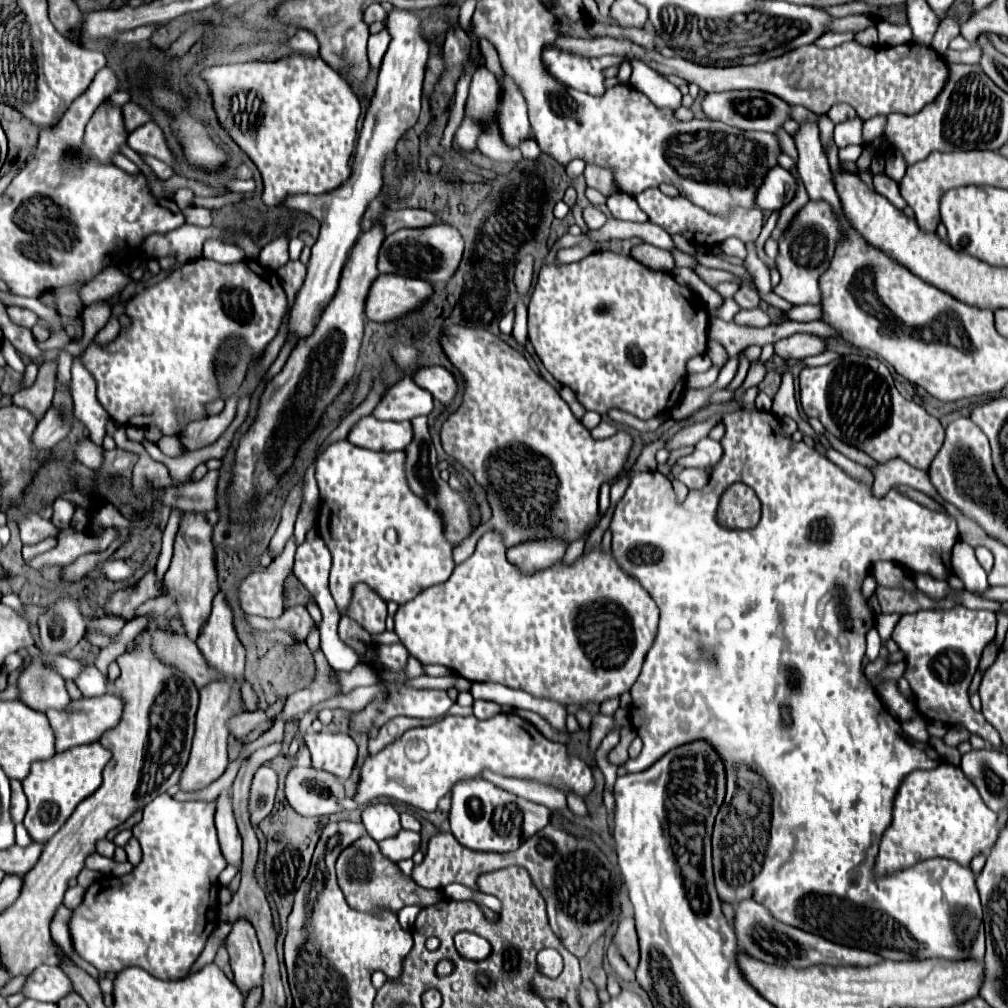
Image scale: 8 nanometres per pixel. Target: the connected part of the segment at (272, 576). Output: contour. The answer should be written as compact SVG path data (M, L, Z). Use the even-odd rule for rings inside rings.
M294 538L288 540L280 558L276 558L262 574L250 574L240 584L240 604L246 614L278 618L284 612L282 604L282 584L292 570L296 544Z

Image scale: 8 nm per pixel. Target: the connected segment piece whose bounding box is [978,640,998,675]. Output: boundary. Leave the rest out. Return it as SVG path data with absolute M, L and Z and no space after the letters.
M993 640L985 647L982 653L981 660L979 662L978 668L981 671L982 675L993 664L996 659L997 653L998 650L995 645L995 640Z

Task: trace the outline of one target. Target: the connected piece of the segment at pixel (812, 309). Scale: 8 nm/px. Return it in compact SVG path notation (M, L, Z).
M792 306L788 312L782 314L786 320L796 320L796 322L812 322L812 320L820 320L820 306Z

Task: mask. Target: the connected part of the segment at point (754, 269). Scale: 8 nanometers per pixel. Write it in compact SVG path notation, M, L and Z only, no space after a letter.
M755 241L746 244L748 255L744 260L744 268L748 270L748 274L754 278L756 286L762 290L762 292L770 292L772 286L770 286L770 272L764 263L756 258L756 244Z

